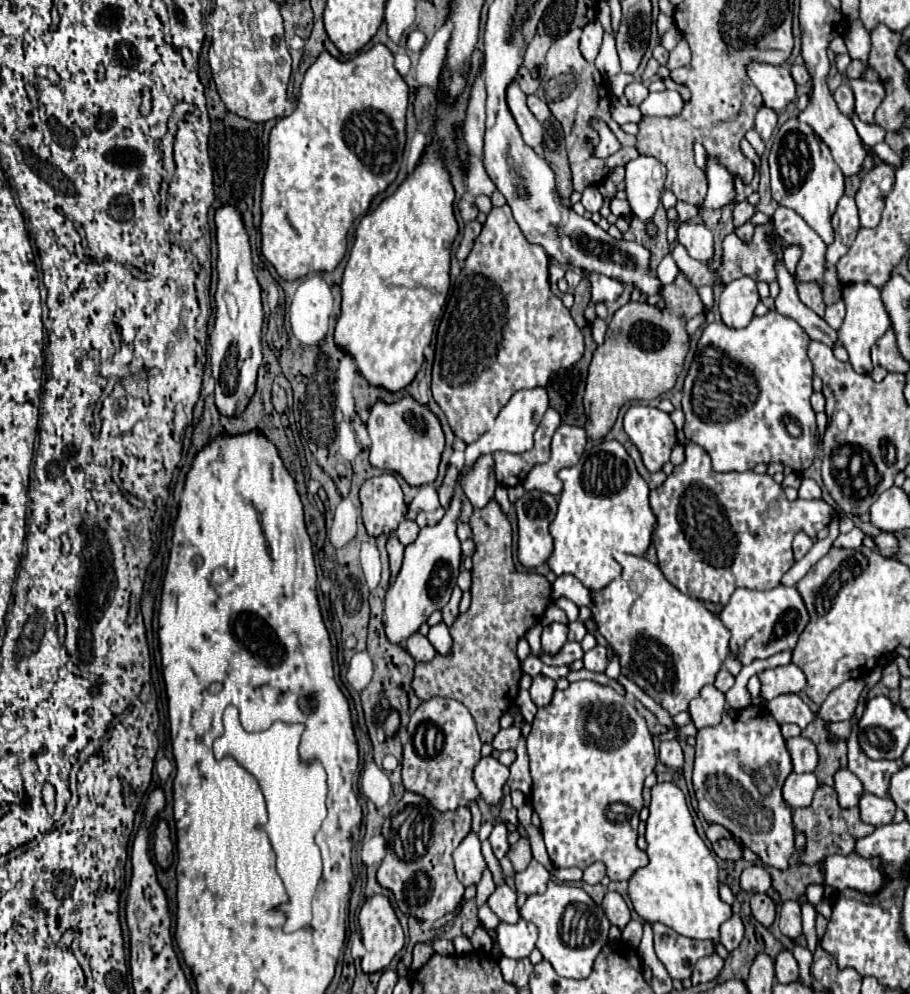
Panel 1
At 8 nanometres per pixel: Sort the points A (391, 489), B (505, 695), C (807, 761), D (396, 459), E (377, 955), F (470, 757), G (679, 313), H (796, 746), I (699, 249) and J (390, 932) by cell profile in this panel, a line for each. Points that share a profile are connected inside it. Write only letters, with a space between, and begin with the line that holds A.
A
B
C H
D
E J
F
G
I

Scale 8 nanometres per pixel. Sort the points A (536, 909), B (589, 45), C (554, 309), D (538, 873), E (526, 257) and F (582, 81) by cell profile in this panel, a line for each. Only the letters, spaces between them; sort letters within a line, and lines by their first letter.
A
B
C E
D
F

